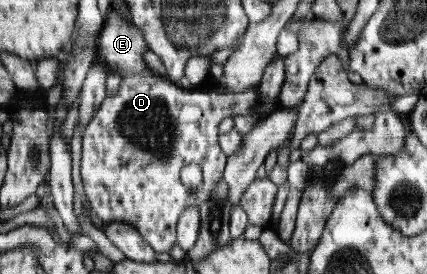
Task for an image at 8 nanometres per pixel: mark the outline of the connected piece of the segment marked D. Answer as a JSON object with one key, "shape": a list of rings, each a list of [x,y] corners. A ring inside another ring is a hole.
{"shape":[[[151,69],[147,74],[123,78],[117,95],[106,97],[83,135],[80,172],[92,212],[105,224],[124,221],[133,225],[156,252],[169,252],[177,243],[179,217],[187,208],[209,201],[226,172],[229,157],[219,142],[219,125],[233,115],[251,113],[260,105],[260,98],[257,87],[241,94],[226,95],[197,89],[187,91],[157,73],[154,75]],[[191,163],[200,165],[202,171],[202,184],[196,190],[185,187],[179,178],[181,169]]]}

